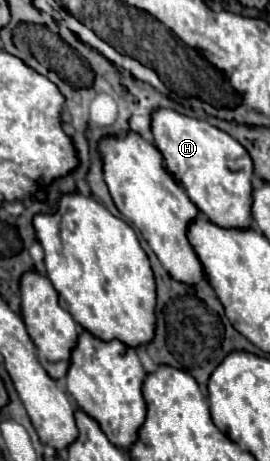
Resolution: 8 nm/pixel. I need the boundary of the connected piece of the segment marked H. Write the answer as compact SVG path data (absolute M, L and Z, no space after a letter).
M157 108L151 114L155 146L163 154L165 170L187 192L193 204L221 228L251 226L251 176L253 162L247 150L223 130L205 120L189 118L171 108Z

